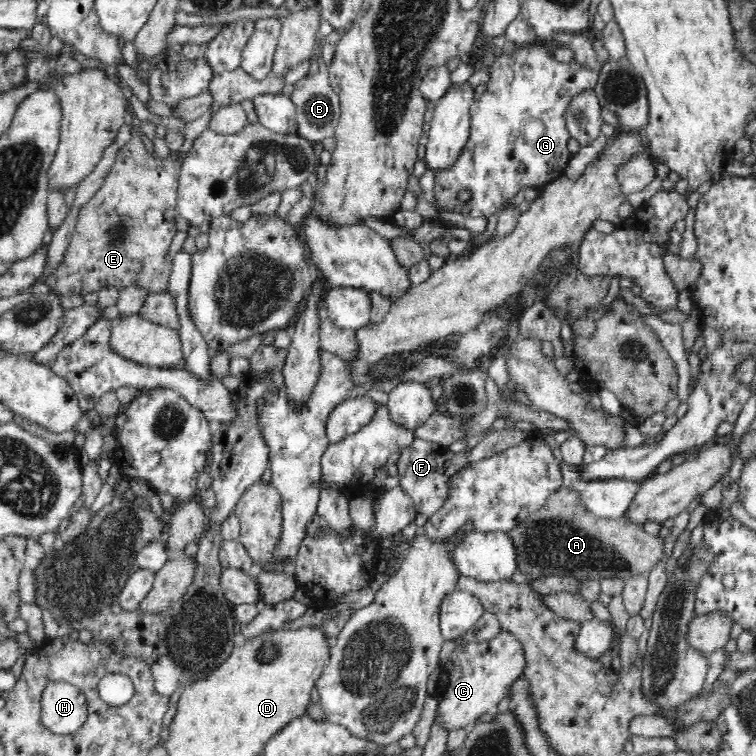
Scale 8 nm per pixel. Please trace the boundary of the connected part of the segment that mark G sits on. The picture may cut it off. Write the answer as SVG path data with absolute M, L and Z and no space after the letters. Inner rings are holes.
M541 39L524 43L513 53L498 53L489 72L487 94L472 110L469 146L466 146L456 168L435 175L434 192L442 210L472 218L490 217L504 202L527 186L543 188L554 179L561 178L572 158L568 152L568 142L573 138L567 124L568 110L579 95L593 91L598 81L593 72L588 72L588 67L584 69L584 65L579 63L556 59L556 49ZM464 188L472 190L472 200L468 204L461 204L456 199L457 192Z

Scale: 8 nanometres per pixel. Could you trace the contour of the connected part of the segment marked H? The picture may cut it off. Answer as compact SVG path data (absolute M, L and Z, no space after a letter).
M66 682L44 686L40 705L42 722L55 735L77 733L88 720L85 693Z

